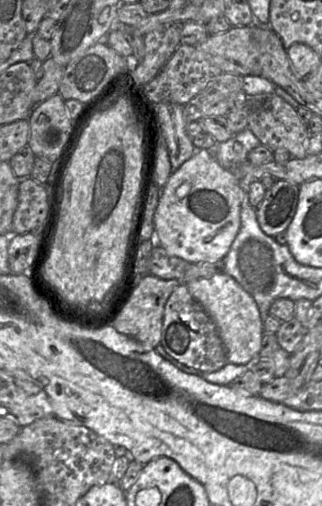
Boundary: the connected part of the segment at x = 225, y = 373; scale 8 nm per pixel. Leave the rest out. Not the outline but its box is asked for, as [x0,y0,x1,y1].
[155,343,253,386]

